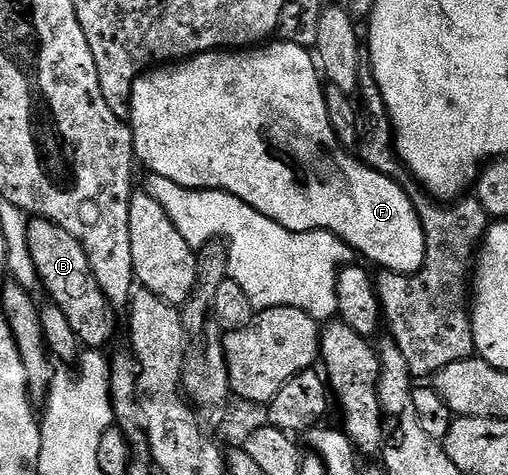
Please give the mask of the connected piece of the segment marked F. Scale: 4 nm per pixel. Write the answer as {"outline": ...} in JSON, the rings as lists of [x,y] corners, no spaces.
{"outline":[[[276,39],[271,43],[261,44],[259,47],[249,47],[239,51],[217,51],[214,53],[200,53],[197,57],[186,57],[183,61],[165,63],[159,67],[153,67],[134,83],[132,88],[132,112],[130,124],[132,126],[132,147],[135,156],[149,170],[149,174],[157,177],[165,177],[174,183],[178,183],[187,189],[221,189],[223,193],[234,195],[242,199],[254,211],[266,215],[266,219],[278,222],[295,233],[309,233],[311,229],[327,229],[329,233],[343,239],[357,254],[365,257],[365,262],[373,261],[380,265],[381,270],[390,273],[414,274],[424,266],[426,255],[426,239],[422,231],[422,223],[402,187],[391,176],[379,173],[368,165],[359,161],[359,156],[351,157],[349,150],[341,145],[330,127],[330,115],[326,111],[326,99],[324,98],[325,82],[314,60],[313,54],[307,49],[298,47],[294,43]]]}

